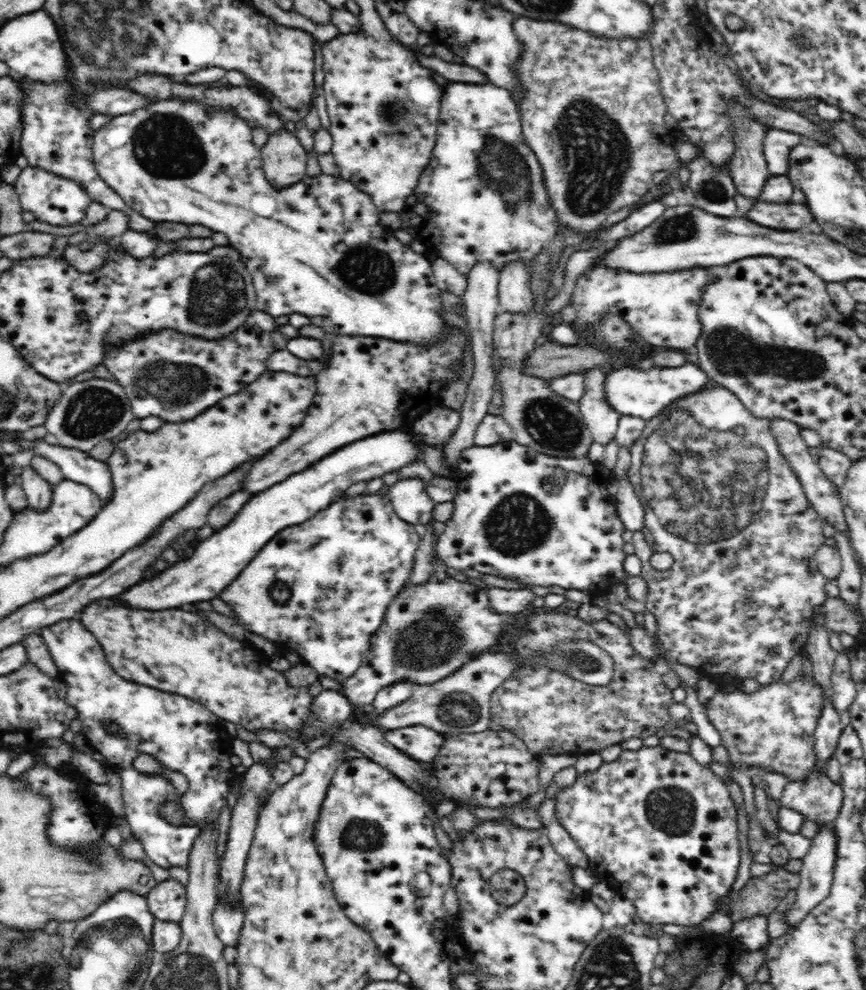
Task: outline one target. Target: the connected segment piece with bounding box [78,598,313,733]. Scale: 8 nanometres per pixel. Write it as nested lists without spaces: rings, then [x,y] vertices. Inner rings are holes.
[[[106,598],[95,600],[82,608],[78,620],[96,636],[107,661],[123,680],[195,700],[216,717],[241,724],[250,732],[298,732],[311,720],[313,697],[308,694],[308,687],[291,686],[282,671],[276,671],[269,666],[260,668],[257,661],[248,661],[248,656],[244,656],[244,642],[224,634],[194,610],[174,608],[149,611],[128,607],[118,600]]]

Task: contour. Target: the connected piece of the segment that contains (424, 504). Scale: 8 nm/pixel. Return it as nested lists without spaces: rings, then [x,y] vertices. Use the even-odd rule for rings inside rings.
[[[418,478],[398,480],[389,487],[388,497],[395,513],[404,522],[427,526],[428,522],[433,520],[432,509],[435,502],[429,497],[424,480]]]

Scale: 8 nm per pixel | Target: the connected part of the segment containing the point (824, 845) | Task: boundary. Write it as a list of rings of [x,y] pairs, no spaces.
[[[819,824],[819,826],[820,828],[817,830],[817,833],[811,838],[809,851],[804,858],[801,858],[802,868],[798,873],[800,875],[800,884],[796,888],[796,899],[791,907],[784,913],[786,923],[788,923],[790,930],[802,921],[807,914],[810,914],[810,912],[820,904],[820,901],[823,901],[829,895],[833,883],[838,839],[836,839],[836,833],[834,833],[831,824]]]

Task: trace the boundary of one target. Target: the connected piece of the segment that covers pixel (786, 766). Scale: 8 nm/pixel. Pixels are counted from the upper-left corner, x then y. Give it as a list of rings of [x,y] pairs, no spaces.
[[[797,675],[790,682],[776,681],[774,684],[759,687],[756,692],[747,694],[738,687],[735,692],[720,692],[712,696],[706,706],[706,717],[722,735],[722,746],[728,750],[731,762],[741,766],[760,766],[769,772],[784,774],[789,781],[806,780],[810,770],[815,768],[814,731],[825,708],[825,694],[813,677]]]

